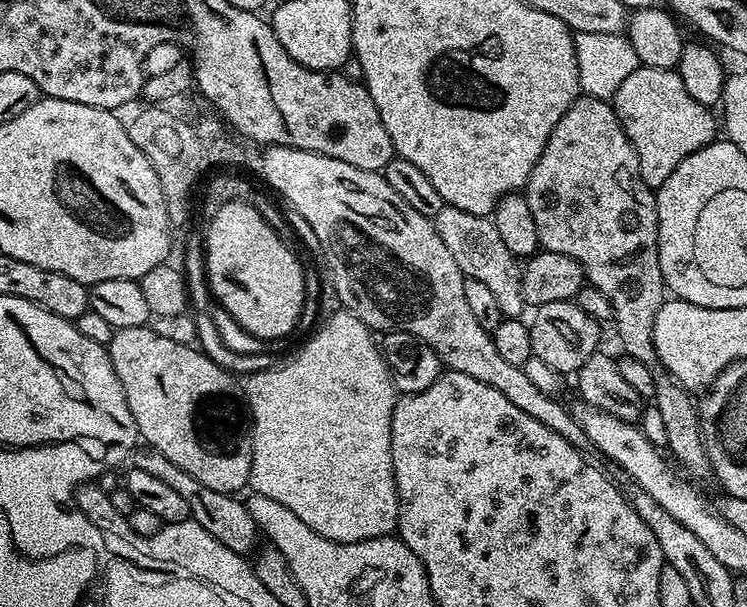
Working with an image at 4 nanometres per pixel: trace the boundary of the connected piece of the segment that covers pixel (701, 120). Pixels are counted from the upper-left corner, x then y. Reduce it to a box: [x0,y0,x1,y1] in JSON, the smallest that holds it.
[610,67,718,189]

